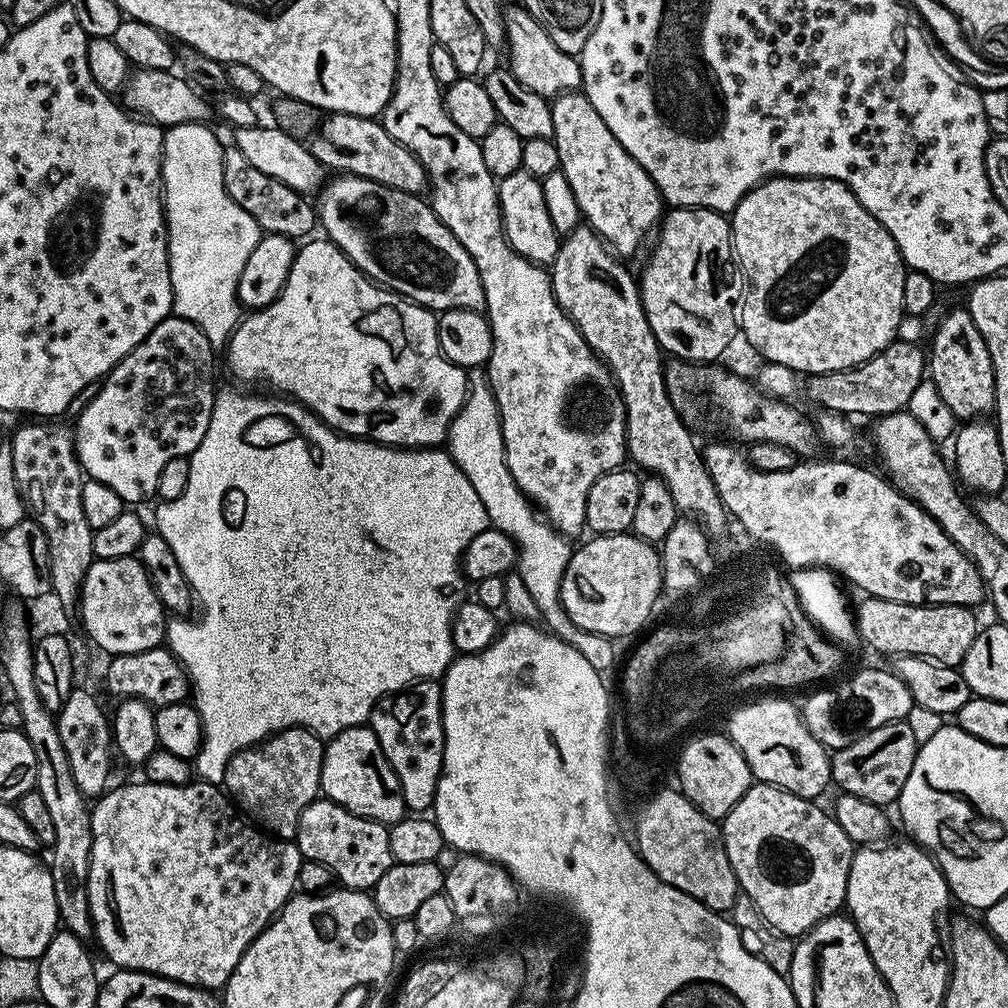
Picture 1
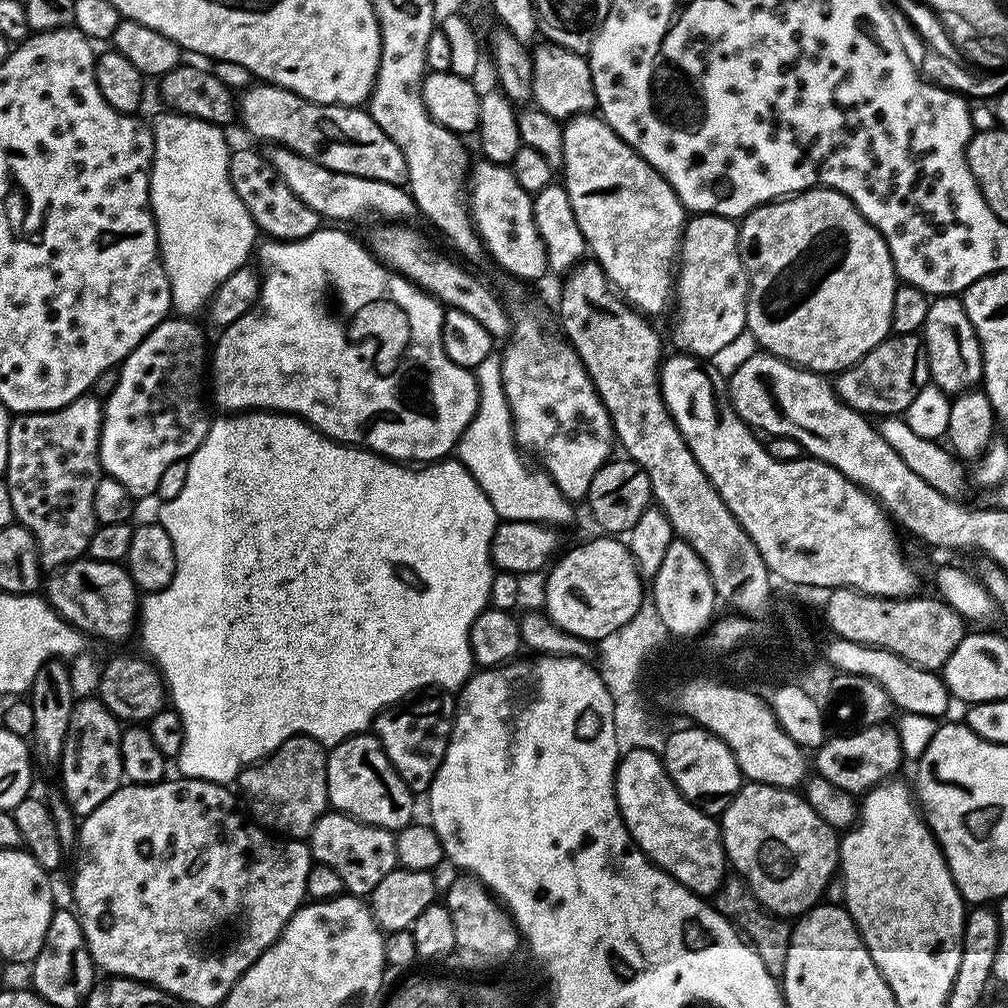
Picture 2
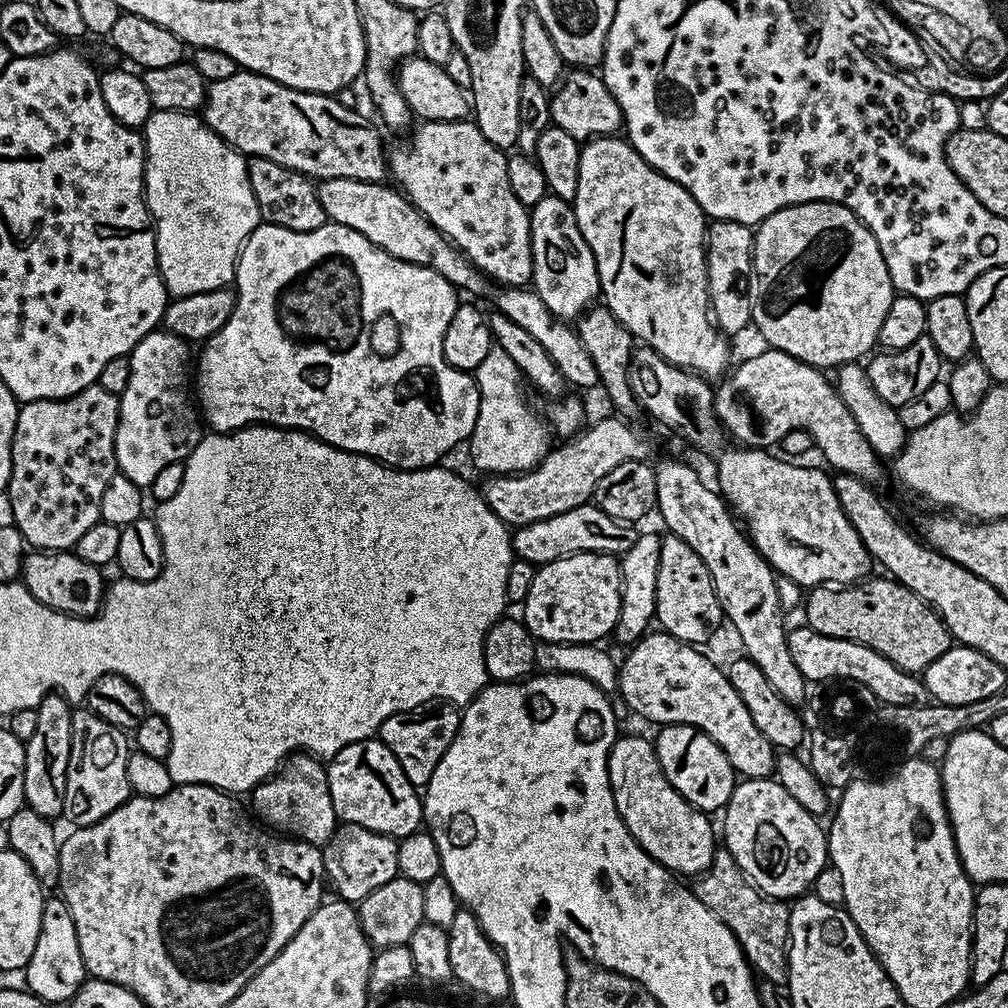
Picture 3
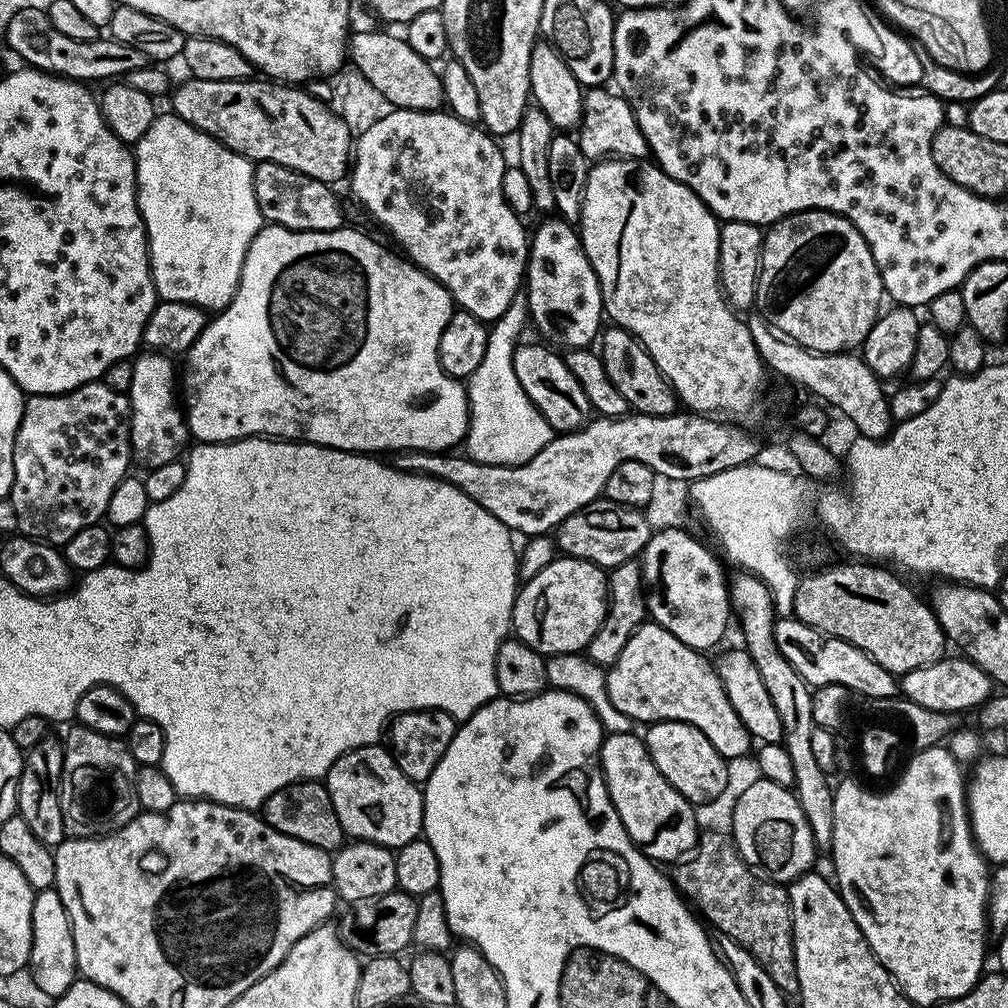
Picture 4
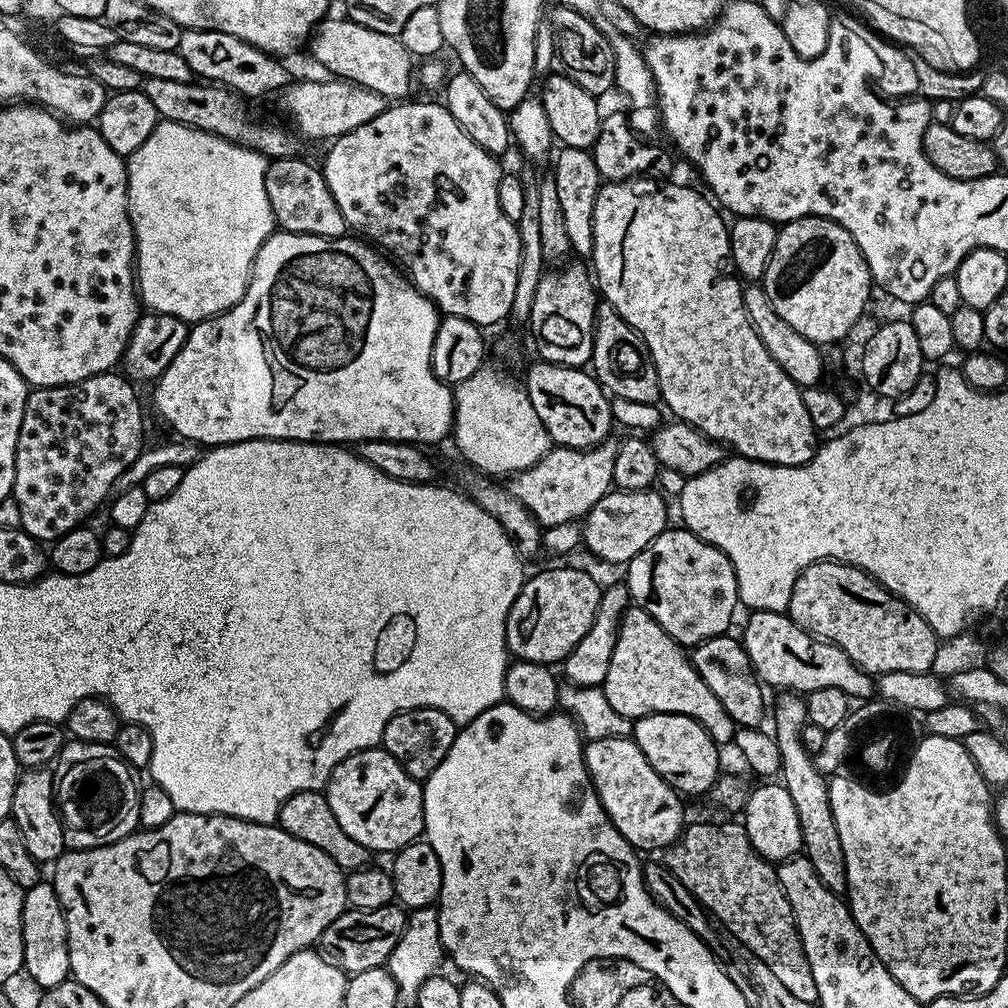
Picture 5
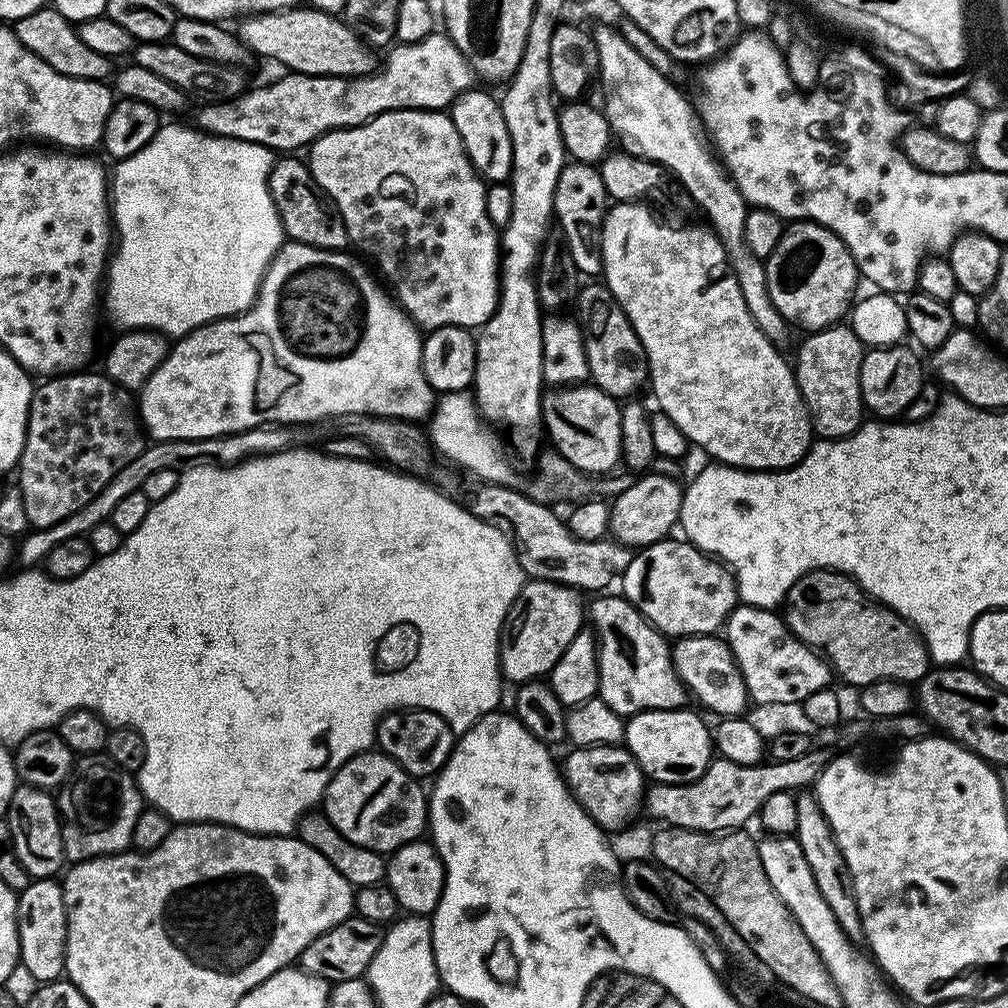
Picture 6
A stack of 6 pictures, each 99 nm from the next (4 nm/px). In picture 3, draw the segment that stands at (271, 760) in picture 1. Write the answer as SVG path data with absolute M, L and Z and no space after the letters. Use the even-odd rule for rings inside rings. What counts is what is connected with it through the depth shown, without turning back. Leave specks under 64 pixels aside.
M306 752L292 753L267 780L263 780L261 784L253 787L250 793L250 799L252 799L250 808L269 829L275 830L280 834L287 834L297 840L304 840L307 844L322 846L336 833L338 817L334 810L334 798L330 798L327 767L323 763L319 764L316 760L319 759L315 755Z

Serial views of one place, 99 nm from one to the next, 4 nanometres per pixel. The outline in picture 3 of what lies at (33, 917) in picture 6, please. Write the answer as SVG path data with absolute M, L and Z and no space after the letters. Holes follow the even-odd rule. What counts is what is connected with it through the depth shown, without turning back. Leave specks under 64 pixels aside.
M63 898L45 899L42 906L42 926L38 930L38 943L34 954L24 969L27 991L43 1000L45 1005L71 1001L72 995L84 985L86 969L82 950L78 946L78 930L74 930L74 918Z

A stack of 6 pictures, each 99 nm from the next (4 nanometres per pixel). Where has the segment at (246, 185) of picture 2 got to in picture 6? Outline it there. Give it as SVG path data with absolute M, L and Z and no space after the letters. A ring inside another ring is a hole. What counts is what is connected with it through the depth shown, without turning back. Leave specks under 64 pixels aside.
M280 154L273 159L272 165L268 167L268 189L270 190L270 198L274 202L274 210L280 219L283 235L297 240L309 240L312 243L343 245L346 233L342 214L338 210L334 198L330 198L326 186L322 186L322 182L318 182L315 167L309 161L307 164L302 157L303 155L300 154Z

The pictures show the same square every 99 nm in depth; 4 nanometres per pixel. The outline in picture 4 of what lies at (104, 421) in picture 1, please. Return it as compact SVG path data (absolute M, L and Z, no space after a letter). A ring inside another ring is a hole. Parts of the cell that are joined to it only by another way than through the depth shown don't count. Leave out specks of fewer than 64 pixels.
M148 350L143 354L135 357L132 385L126 388L126 395L132 407L130 417L132 455L137 465L144 464L145 469L150 469L166 466L166 462L171 460L181 459L182 453L189 447L190 433L186 413L178 399L177 365L175 368L168 361L171 359L163 352Z

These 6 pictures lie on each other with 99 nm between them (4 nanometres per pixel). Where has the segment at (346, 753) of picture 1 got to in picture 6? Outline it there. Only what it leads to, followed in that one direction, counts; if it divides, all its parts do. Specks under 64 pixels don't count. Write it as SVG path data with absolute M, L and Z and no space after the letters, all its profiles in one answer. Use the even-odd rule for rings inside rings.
M365 746L361 752L348 753L348 757L332 770L332 776L324 786L322 803L328 807L330 818L334 818L338 826L342 826L344 833L354 843L373 848L381 854L391 854L425 835L425 791L425 785L417 777L406 774L406 770L402 770L402 766L398 766L398 762L394 762L394 758L390 758L390 754L386 754L383 748Z

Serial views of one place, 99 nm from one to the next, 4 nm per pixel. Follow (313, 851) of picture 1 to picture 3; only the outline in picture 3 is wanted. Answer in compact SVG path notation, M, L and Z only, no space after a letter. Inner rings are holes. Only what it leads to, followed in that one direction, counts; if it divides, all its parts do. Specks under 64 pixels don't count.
M341 823L336 833L322 845L324 875L336 887L335 895L341 900L359 902L378 886L386 886L398 874L398 843L393 837L366 830L366 826Z

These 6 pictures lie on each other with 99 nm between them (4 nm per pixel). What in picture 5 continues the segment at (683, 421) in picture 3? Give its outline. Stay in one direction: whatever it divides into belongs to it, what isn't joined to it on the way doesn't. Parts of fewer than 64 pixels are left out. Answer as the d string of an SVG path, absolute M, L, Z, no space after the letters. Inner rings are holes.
M606 302L596 305L596 327L592 334L591 371L601 388L613 397L630 402L656 404L660 400L660 383L652 356L642 337Z

